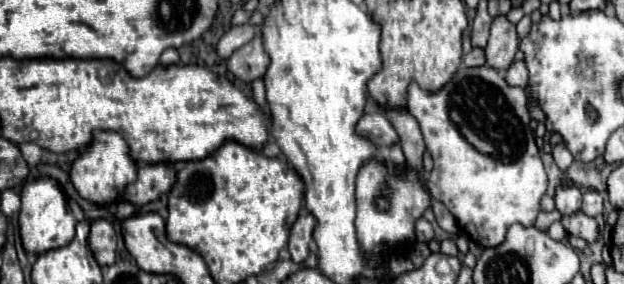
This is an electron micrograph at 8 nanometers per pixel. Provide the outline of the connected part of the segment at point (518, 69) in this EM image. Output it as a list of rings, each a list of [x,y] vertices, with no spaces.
[[[517,61],[507,71],[505,80],[511,86],[525,88],[528,83],[528,70],[523,61]]]

